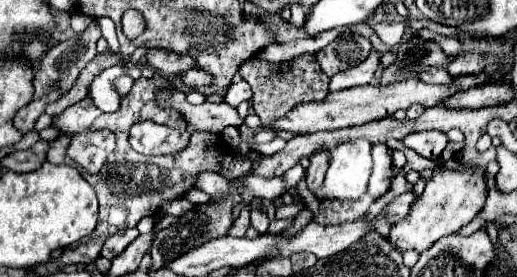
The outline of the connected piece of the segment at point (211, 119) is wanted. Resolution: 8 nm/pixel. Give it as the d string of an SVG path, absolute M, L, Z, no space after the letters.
M160 91L158 93L160 103L162 105L170 105L174 109L178 109L186 121L188 121L188 131L194 133L198 129L206 129L206 131L214 131L214 133L222 133L222 129L226 127L242 127L244 119L238 115L238 111L226 103L214 105L214 103L202 103L202 105L192 105L186 101L184 93L174 91L174 93L166 93Z

